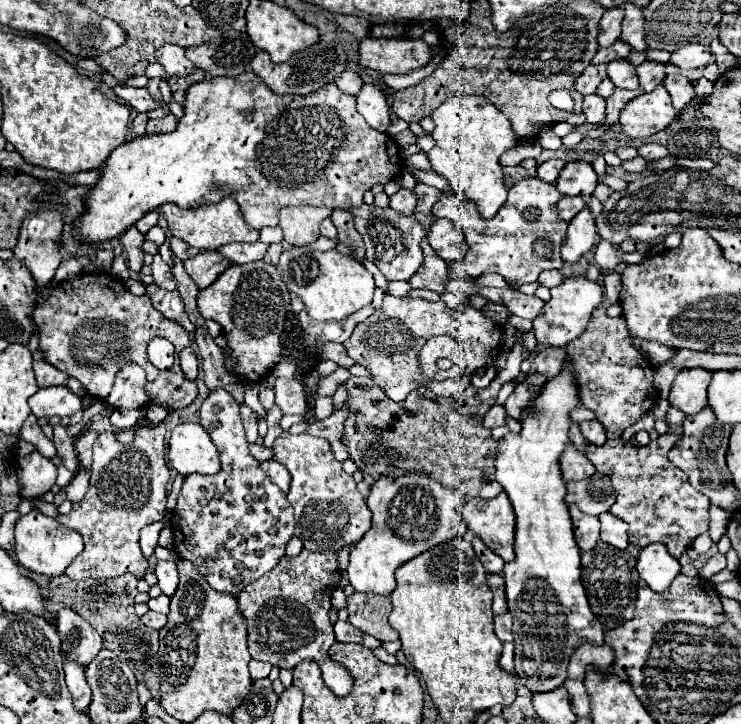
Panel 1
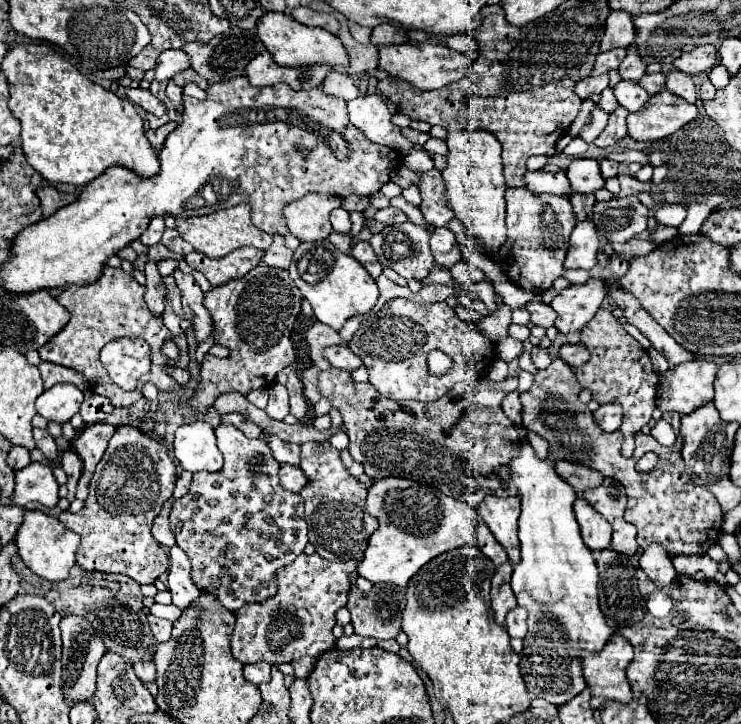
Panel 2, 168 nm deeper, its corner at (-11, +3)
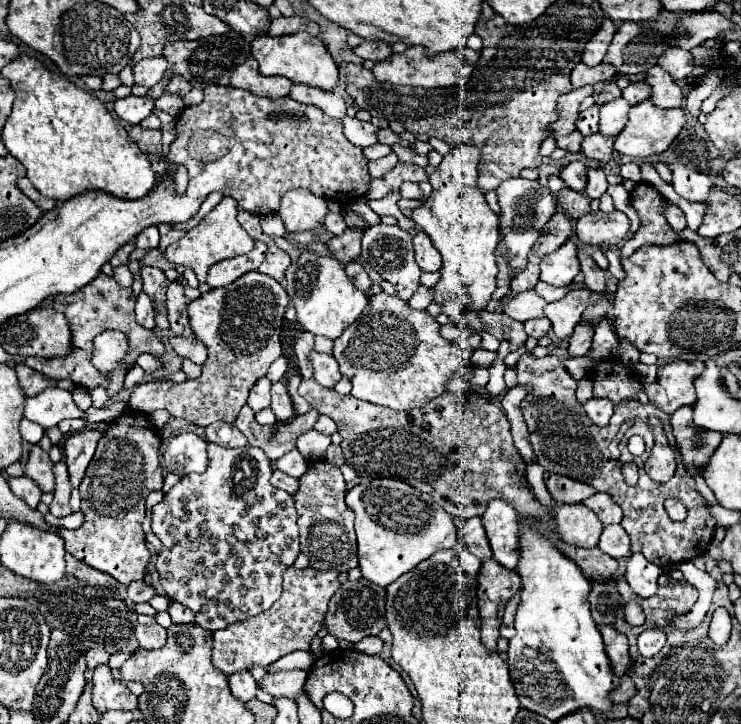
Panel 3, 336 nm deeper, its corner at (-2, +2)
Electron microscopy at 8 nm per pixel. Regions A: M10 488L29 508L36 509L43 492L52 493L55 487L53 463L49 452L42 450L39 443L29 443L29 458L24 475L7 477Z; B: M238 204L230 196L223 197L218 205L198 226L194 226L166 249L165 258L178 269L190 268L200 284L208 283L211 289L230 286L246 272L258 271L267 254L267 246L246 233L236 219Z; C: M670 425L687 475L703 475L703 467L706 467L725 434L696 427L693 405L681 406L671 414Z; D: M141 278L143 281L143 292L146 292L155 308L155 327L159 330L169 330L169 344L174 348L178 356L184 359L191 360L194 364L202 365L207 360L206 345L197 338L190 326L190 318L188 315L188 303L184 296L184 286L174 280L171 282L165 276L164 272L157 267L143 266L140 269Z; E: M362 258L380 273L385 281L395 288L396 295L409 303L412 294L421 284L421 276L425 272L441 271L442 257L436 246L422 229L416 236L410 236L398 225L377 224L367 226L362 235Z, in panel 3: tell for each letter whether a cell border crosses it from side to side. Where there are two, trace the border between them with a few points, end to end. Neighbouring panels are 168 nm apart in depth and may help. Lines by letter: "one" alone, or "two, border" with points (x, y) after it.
A: two, border (24, 474), (33, 479), (42, 492)
B: two, border (255, 240), (250, 251), (216, 261), (206, 272), (207, 281)
C: one
D: two, border (170, 281), (165, 291), (169, 329)
E: two, border (413, 237), (414, 259), (423, 272)

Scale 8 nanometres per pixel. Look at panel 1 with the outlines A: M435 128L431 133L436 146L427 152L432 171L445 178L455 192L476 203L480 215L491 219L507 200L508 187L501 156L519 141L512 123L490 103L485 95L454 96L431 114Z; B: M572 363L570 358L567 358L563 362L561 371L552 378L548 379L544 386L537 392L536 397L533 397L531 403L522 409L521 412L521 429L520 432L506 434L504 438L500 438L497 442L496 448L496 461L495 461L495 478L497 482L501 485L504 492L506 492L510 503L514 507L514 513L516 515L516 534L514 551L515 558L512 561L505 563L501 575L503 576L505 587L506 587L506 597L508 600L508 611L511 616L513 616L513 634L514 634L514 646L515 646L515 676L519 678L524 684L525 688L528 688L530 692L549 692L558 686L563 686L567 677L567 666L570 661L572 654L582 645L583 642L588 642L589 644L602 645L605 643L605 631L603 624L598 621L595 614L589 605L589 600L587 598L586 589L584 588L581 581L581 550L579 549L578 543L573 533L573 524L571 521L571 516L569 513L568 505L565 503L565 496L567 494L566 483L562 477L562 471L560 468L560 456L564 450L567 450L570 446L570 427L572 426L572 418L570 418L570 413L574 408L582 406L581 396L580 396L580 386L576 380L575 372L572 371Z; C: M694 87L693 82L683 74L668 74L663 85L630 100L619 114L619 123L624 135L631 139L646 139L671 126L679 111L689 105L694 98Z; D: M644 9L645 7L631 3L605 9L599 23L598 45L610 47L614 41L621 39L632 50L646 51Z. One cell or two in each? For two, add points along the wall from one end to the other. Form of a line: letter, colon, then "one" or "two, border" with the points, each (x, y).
A: one
B: one
C: two, border (663, 84), (663, 87), (669, 93), (671, 105), (678, 111)
D: two, border (623, 7), (624, 14), (620, 24), (620, 38)

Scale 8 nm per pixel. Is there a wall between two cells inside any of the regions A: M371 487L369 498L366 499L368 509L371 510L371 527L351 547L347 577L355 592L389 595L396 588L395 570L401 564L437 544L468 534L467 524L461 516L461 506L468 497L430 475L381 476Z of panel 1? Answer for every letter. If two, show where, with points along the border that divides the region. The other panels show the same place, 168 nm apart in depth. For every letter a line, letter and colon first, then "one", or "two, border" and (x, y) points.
A: one

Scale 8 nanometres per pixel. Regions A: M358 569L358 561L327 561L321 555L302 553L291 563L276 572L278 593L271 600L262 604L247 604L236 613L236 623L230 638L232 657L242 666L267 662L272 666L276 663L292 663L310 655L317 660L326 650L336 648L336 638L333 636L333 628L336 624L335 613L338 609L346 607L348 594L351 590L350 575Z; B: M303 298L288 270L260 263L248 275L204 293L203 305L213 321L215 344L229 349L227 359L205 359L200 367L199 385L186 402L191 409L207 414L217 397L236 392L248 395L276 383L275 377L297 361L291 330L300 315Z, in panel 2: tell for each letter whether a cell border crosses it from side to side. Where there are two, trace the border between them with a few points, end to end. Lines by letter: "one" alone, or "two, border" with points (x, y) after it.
A: one
B: one

